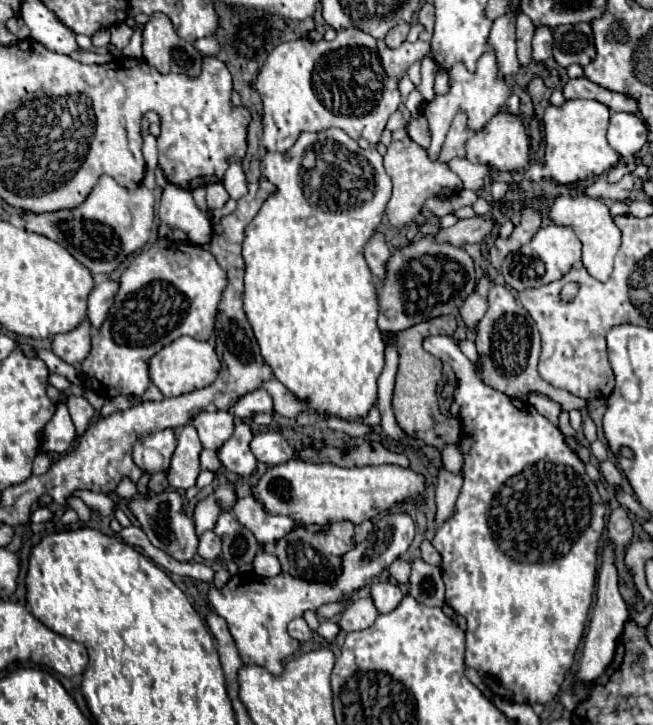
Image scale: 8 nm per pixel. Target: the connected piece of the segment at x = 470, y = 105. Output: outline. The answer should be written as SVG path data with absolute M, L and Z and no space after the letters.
M486 50L482 54L482 58L478 60L476 72L468 72L468 68L462 62L456 62L448 70L448 86L450 86L450 90L446 94L436 94L434 100L424 104L424 116L428 120L428 128L430 128L430 136L432 136L432 142L430 142L430 148L428 148L430 160L438 158L438 152L444 144L444 138L446 138L446 134L450 130L450 124L452 124L458 110L464 110L468 114L468 118L470 118L468 128L472 132L476 132L478 128L482 128L490 120L490 116L494 116L494 112L498 112L498 108L510 96L510 86L506 84L506 78L498 68L494 50Z

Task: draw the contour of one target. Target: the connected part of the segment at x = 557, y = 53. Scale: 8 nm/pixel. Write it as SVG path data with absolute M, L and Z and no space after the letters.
M586 22L564 24L552 30L554 36L554 60L558 66L568 68L570 64L586 66L594 56L594 38L592 28Z

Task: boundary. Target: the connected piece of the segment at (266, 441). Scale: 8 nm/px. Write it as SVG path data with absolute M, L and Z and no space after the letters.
M264 432L254 436L254 440L250 442L250 450L260 462L266 462L270 466L288 462L290 458L296 456L294 450L288 446L286 438L276 432Z

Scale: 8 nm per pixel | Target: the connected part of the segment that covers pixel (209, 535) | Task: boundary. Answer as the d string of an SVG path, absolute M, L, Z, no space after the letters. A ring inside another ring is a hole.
M206 532L200 536L200 544L198 544L198 554L204 558L204 560L216 560L218 554L222 552L222 546L220 546L220 540L214 532Z

